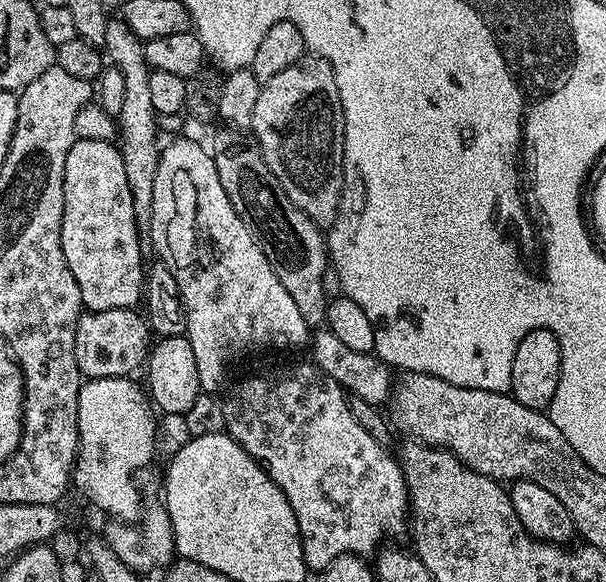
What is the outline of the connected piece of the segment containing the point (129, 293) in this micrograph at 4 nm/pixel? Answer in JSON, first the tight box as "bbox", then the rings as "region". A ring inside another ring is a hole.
{"bbox":[61,139,145,311],"region":[[[76,139],[65,155],[63,176],[63,218],[61,219],[61,251],[65,251],[65,263],[77,279],[84,310],[113,311],[135,309],[145,295],[145,264],[143,245],[133,215],[133,194],[129,191],[129,178],[125,175],[125,163],[119,154],[119,145],[97,139]]]}

